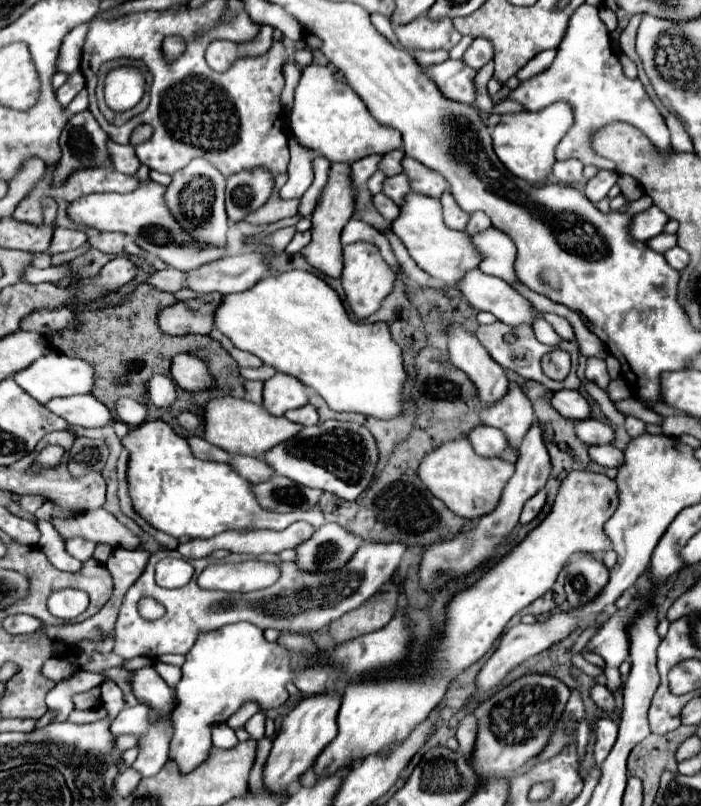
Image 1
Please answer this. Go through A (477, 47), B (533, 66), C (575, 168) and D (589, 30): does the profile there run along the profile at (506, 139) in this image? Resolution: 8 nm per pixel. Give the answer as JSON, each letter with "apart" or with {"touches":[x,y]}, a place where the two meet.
{"A":"apart","B":"apart","C":{"touches":[552,167]},"D":{"touches":[570,125]}}

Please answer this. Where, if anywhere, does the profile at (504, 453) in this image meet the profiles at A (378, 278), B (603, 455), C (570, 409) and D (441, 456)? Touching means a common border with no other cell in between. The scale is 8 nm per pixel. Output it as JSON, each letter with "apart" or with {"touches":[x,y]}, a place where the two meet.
{"A":"apart","B":"apart","C":"apart","D":{"touches":[487,456]}}

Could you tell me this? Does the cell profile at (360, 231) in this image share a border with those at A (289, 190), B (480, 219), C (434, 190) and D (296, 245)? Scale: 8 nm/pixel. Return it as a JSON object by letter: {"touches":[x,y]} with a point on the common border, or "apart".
{"A":"apart","B":"apart","C":"apart","D":"apart"}

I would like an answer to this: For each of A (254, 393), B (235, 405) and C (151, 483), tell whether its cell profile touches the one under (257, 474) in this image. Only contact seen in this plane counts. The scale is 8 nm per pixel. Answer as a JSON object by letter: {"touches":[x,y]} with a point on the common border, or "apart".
{"A":"apart","B":{"touches":[247,455]},"C":{"touches":[240,474]}}

